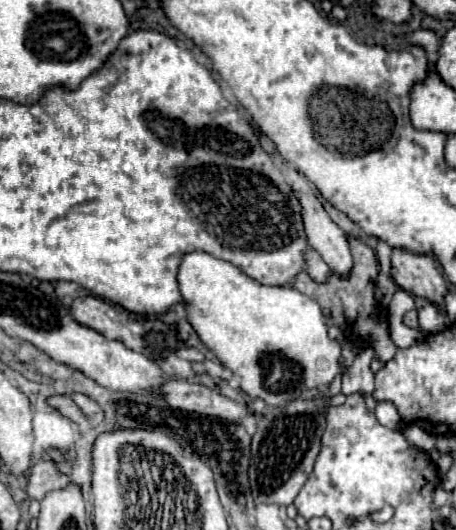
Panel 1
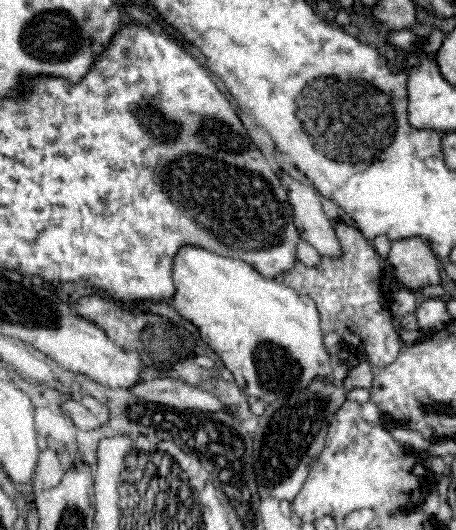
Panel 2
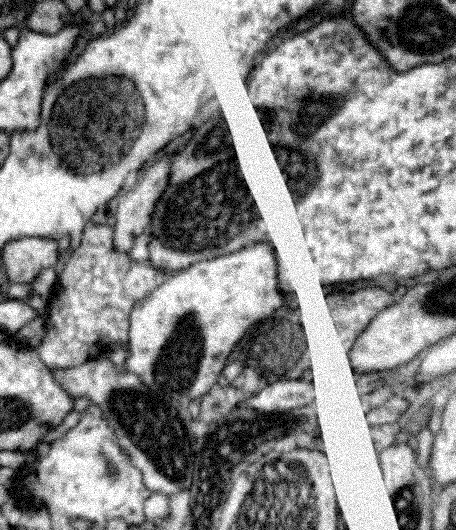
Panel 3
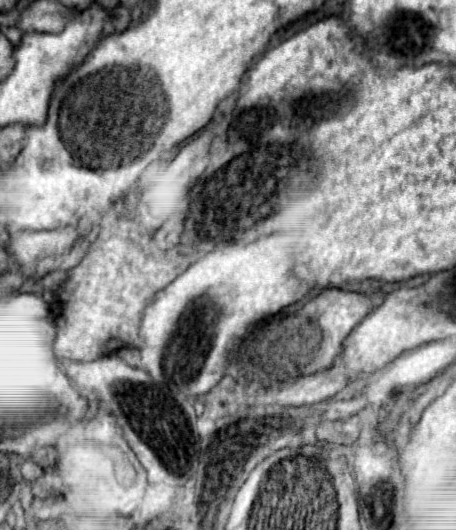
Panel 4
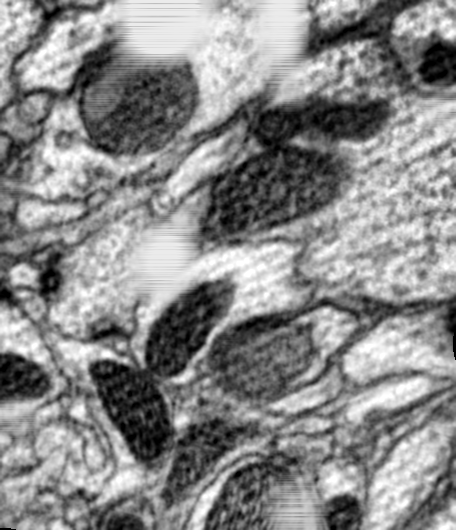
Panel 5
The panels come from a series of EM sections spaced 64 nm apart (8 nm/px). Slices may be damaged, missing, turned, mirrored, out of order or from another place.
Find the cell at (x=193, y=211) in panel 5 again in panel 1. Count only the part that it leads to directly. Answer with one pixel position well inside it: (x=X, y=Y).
(x=317, y=268)

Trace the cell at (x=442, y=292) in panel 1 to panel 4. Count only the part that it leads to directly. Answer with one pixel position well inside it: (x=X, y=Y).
(x=27, y=247)

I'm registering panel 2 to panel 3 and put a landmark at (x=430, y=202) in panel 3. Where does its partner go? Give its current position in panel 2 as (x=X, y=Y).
(x=31, y=204)

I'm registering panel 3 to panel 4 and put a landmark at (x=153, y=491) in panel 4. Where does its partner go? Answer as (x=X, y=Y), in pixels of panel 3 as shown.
(x=148, y=493)

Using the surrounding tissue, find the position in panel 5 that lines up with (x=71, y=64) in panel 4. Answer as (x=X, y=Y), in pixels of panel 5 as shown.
(x=103, y=43)

